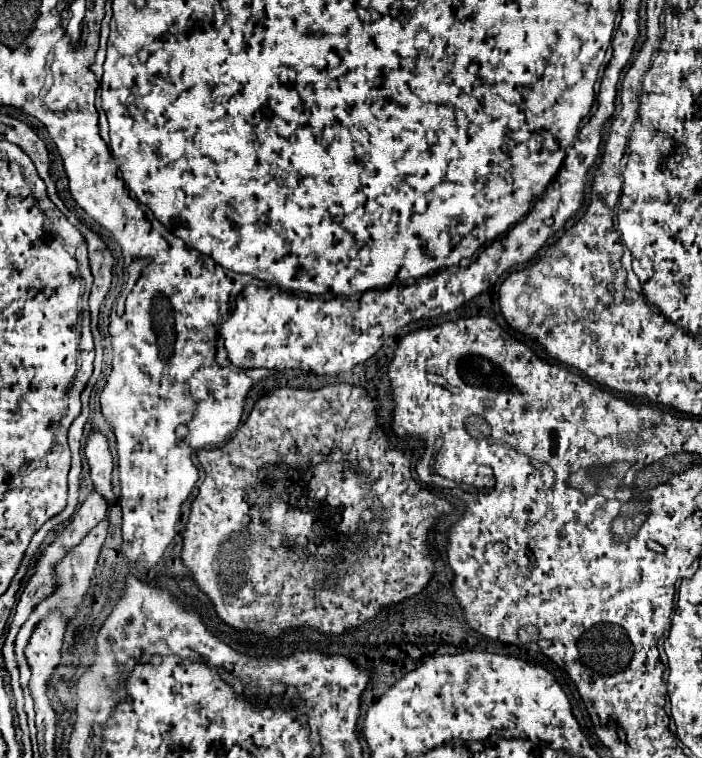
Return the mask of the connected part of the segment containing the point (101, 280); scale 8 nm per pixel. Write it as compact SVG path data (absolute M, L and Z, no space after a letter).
M75 221L75 227L83 233L87 245L89 245L89 263L91 263L91 273L95 277L91 297L89 297L89 307L91 307L91 319L95 325L97 315L99 315L99 305L111 287L113 255L107 249L107 245L99 239L99 235L95 235L91 229L87 229L81 221Z

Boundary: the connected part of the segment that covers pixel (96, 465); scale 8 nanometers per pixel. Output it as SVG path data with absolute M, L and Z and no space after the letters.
M101 431L91 433L85 445L85 457L89 463L89 475L93 481L93 489L105 497L105 501L113 503L111 491L111 471L113 471L113 457L109 453L107 437Z

